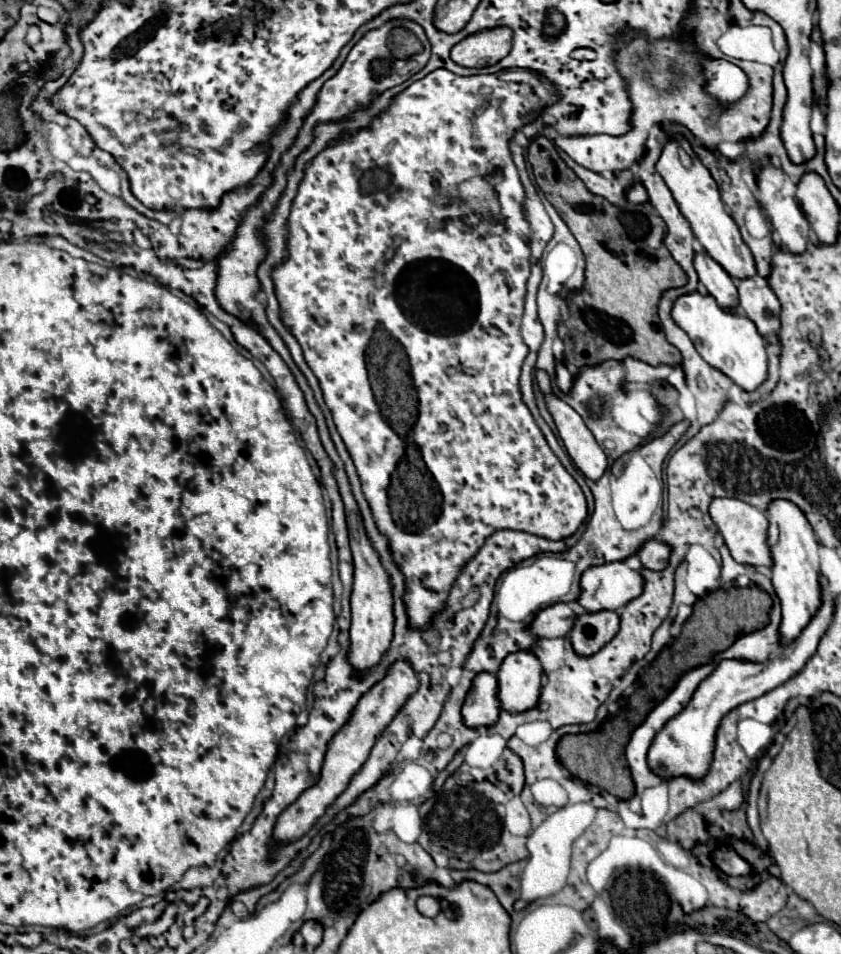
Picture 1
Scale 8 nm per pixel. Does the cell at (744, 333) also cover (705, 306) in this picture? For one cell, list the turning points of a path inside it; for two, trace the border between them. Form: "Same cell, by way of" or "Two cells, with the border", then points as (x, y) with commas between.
Same cell, by way of (722, 328)

